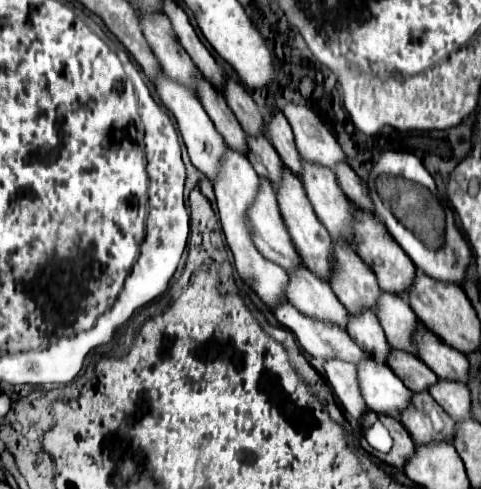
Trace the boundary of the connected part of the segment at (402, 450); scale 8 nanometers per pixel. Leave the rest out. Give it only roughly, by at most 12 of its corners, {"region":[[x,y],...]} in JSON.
{"region":[[367,412],[363,426],[379,420],[393,438],[381,462],[403,470],[415,454],[415,442],[403,424],[389,416]]}

